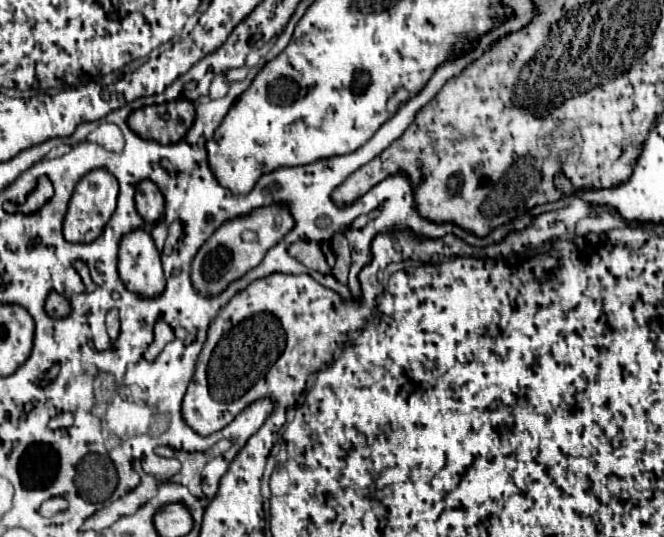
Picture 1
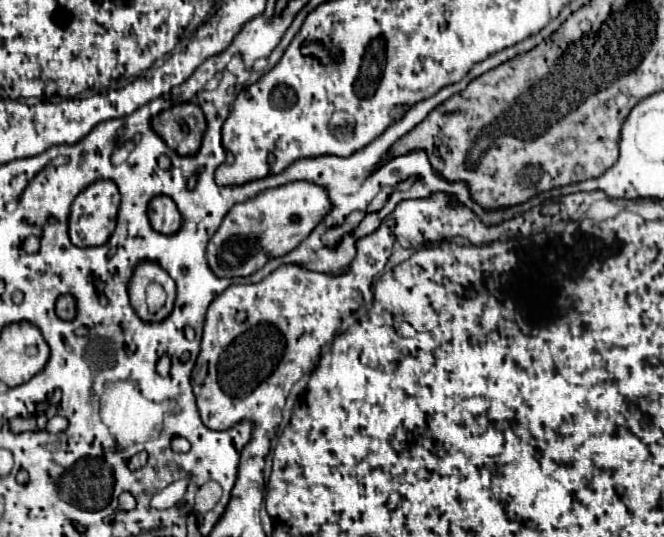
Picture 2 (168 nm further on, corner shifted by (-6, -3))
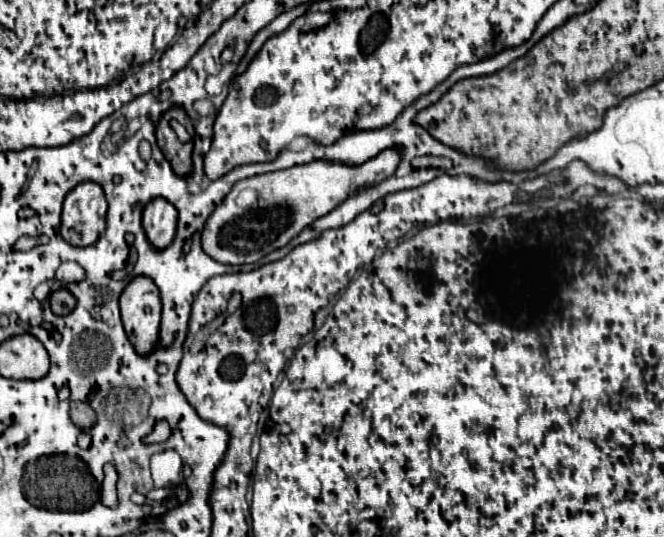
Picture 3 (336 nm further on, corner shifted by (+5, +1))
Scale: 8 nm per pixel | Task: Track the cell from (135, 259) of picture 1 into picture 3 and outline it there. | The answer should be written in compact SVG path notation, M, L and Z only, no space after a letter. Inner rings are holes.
M136 276L120 296L122 322L136 352L148 354L158 342L160 290L148 276Z

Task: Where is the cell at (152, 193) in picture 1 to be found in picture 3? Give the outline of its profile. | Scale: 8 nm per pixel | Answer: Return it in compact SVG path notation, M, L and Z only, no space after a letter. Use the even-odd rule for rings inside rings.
M154 198L144 206L142 228L154 248L166 248L172 242L176 234L176 218L176 208L164 198Z

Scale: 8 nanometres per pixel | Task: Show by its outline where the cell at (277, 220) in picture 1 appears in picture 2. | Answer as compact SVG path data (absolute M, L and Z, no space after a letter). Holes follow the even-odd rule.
M293 180L283 186L263 190L255 198L235 204L227 212L221 226L209 240L207 262L217 276L249 276L263 268L269 256L285 256L297 248L329 214L329 210L331 202L327 190L307 180Z

